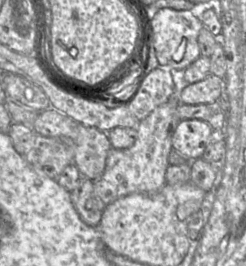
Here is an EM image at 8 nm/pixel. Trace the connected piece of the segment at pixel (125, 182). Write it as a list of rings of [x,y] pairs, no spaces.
[[[176,93],[175,97],[138,122],[137,139],[131,147],[109,150],[102,176],[93,181],[94,191],[105,206],[132,193],[157,193],[167,184],[165,175],[172,150],[172,135],[180,121],[177,112],[180,103]]]

